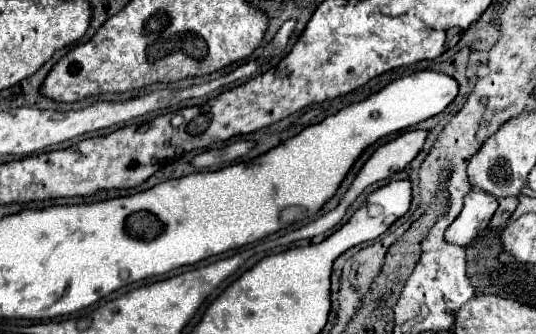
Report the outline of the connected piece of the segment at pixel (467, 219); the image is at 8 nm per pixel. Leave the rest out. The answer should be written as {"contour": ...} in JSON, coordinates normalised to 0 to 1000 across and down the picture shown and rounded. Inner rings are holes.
{"contour":[[[875,572],[868,584],[868,620],[856,650],[834,680],[830,716],[841,734],[875,740],[897,692],[905,692],[916,668],[916,650],[927,632],[927,596],[905,572]]]}

